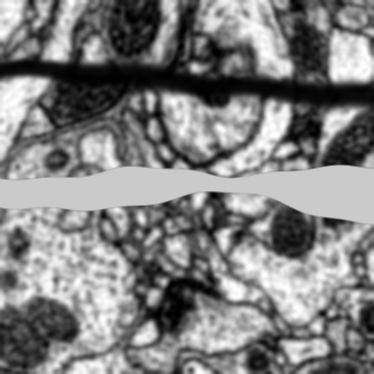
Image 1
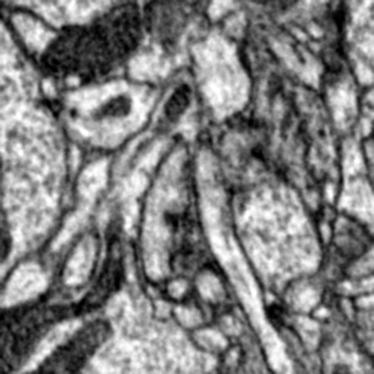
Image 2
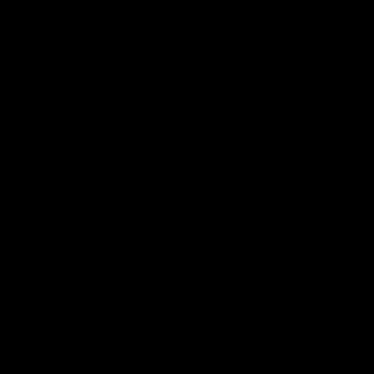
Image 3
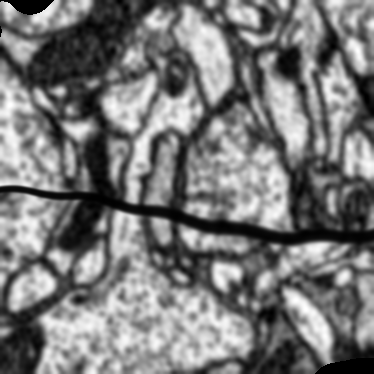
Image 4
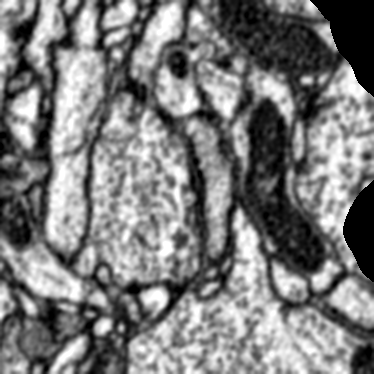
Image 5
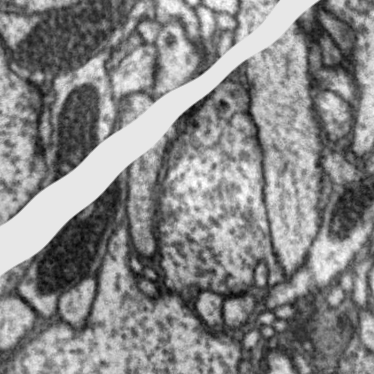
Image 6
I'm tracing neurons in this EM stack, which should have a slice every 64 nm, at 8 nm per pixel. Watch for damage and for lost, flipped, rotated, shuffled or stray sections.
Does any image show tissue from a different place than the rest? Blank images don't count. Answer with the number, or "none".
1

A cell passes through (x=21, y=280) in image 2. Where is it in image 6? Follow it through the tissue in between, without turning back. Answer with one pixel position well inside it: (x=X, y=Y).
(x=6, y=324)

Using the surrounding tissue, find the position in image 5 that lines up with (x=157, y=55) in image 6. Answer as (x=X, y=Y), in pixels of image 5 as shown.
(x=185, y=68)

